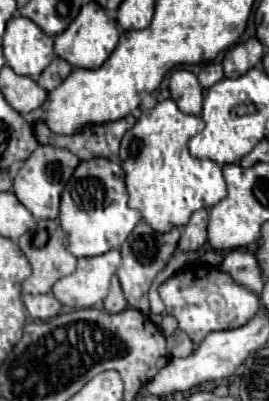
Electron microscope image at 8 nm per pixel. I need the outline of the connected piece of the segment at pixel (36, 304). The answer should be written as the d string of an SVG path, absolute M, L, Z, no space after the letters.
M49 292L49 294L23 294L23 302L29 310L29 316L35 320L49 320L61 310L61 302Z

